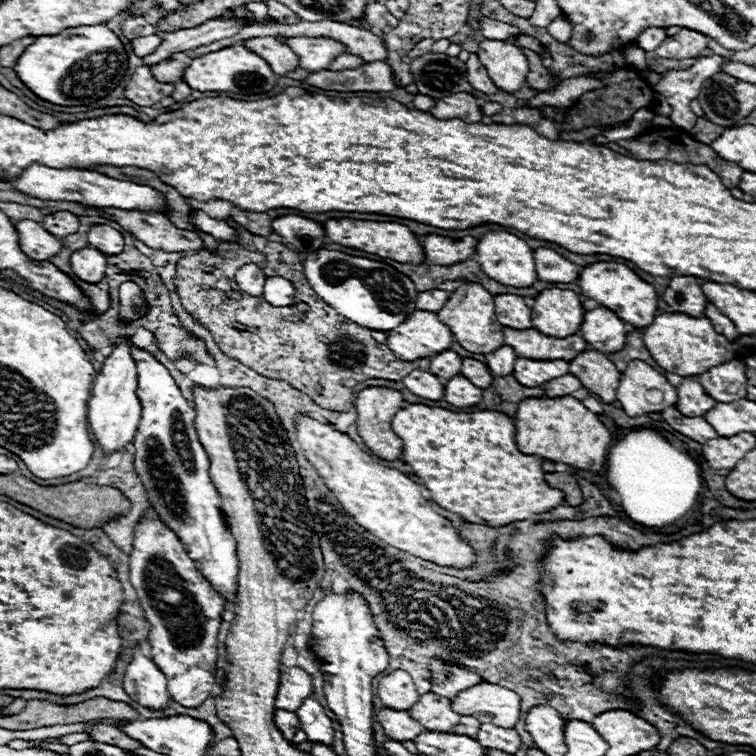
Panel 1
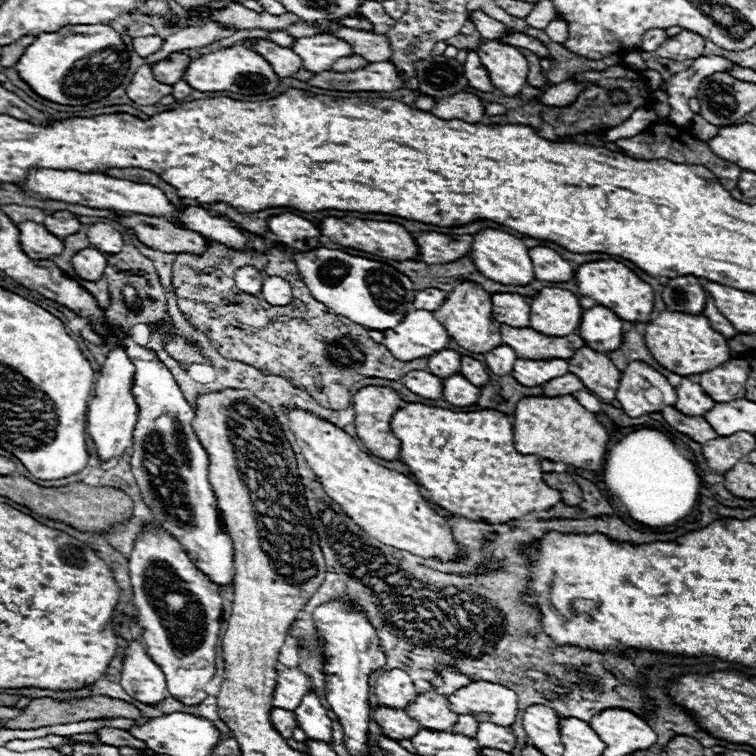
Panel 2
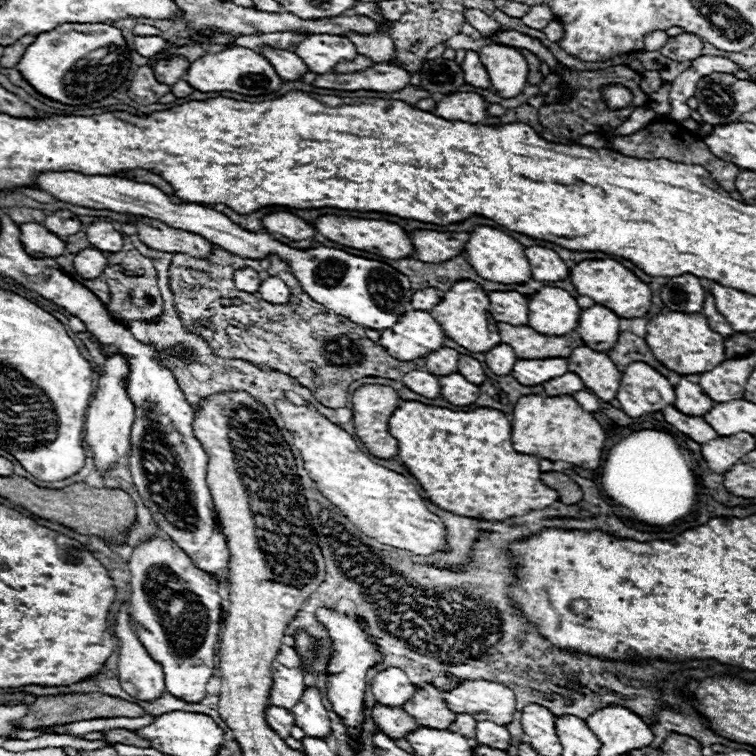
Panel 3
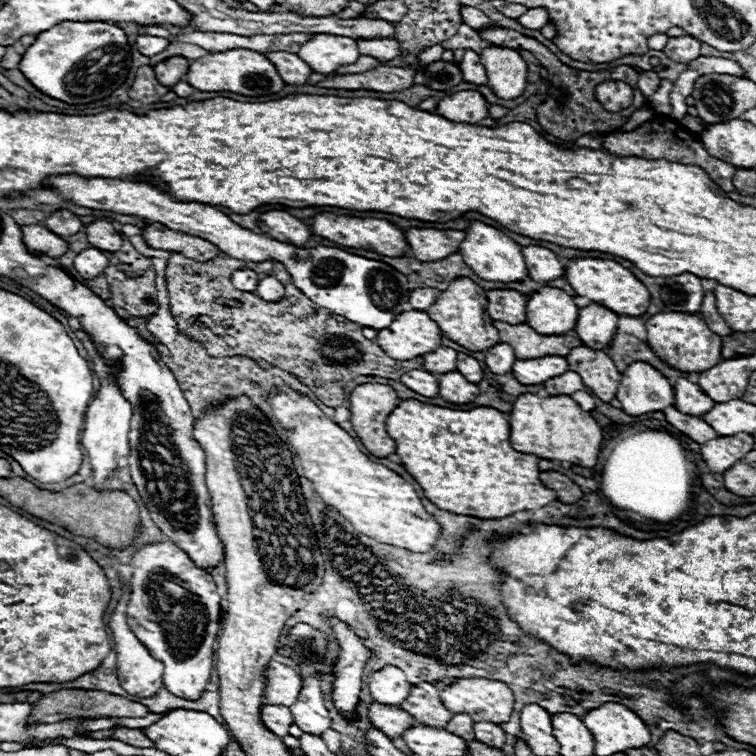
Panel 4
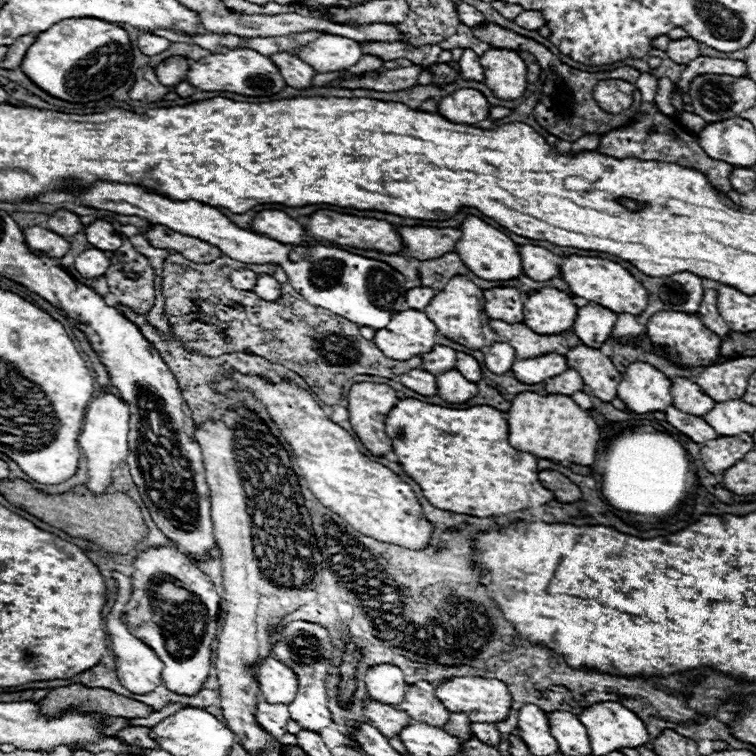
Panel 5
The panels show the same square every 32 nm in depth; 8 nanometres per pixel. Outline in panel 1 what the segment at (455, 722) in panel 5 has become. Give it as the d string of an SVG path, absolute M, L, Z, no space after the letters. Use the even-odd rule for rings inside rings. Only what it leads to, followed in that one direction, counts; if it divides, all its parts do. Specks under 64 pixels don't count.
M462 716L452 732L462 732L464 736L476 736L478 728L480 728L480 722L474 716Z

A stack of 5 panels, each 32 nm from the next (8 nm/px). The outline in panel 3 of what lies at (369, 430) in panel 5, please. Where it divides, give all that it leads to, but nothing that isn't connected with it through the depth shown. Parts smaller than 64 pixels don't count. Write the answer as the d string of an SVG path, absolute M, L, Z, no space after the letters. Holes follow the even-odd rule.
M366 384L366 386L358 388L352 394L352 410L354 410L356 436L370 450L370 454L374 454L378 458L386 458L386 460L390 460L390 458L394 458L398 454L398 440L394 436L390 436L388 420L394 414L394 410L402 406L402 402L404 400L400 400L396 390L392 390L390 386L378 386L378 384Z

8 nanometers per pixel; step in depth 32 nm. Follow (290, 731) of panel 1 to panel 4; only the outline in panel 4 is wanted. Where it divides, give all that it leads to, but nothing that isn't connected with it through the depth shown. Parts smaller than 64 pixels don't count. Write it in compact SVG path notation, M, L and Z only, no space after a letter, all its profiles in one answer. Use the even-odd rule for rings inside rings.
M266 704L262 708L262 722L276 736L284 738L284 736L288 736L288 728L290 728L290 724L294 720L292 720L292 714L290 714L290 710L286 706L270 706L270 704Z

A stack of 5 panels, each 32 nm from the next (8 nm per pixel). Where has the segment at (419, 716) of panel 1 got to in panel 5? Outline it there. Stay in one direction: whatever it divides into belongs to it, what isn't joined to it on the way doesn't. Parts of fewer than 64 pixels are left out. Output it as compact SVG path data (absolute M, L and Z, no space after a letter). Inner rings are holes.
M412 684L406 692L406 698L396 706L398 710L404 710L408 716L412 716L416 722L434 724L440 726L446 724L450 718L450 712L444 708L444 704L436 698L434 692L426 692L420 686Z

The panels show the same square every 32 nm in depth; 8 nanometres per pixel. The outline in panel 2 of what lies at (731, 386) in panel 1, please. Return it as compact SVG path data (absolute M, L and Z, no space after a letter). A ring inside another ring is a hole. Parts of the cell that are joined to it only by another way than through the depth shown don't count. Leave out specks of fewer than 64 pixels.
M732 358L704 374L700 374L700 386L716 402L732 402L744 398L750 364L744 358Z

